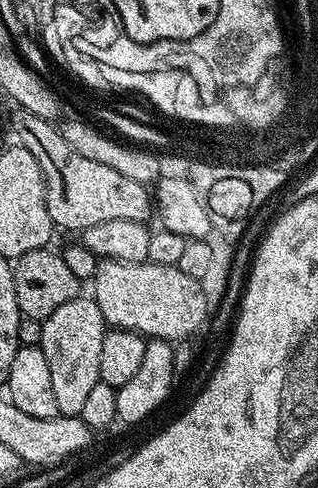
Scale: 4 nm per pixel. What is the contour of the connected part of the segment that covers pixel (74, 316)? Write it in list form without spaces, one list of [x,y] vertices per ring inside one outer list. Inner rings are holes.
[[[80,295],[57,307],[43,322],[38,346],[45,351],[53,378],[53,392],[57,395],[57,411],[64,417],[78,417],[87,400],[89,390],[97,387],[101,371],[101,343],[109,328],[101,315],[94,296]]]

